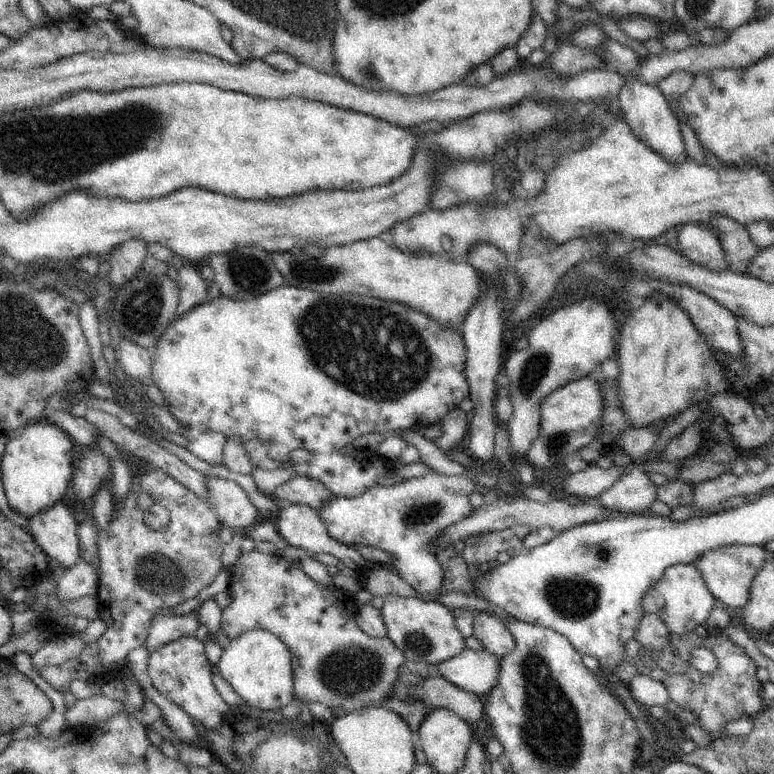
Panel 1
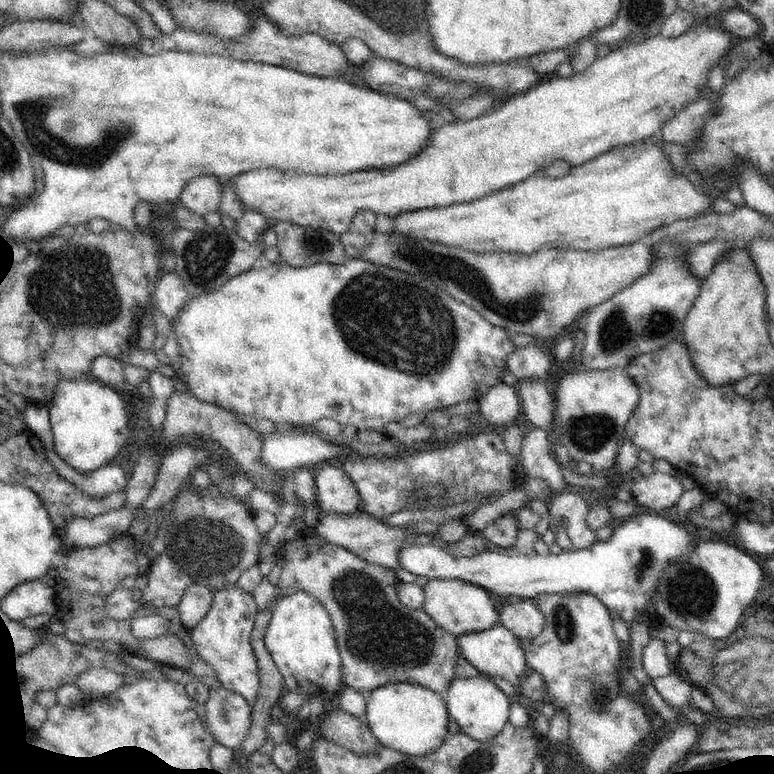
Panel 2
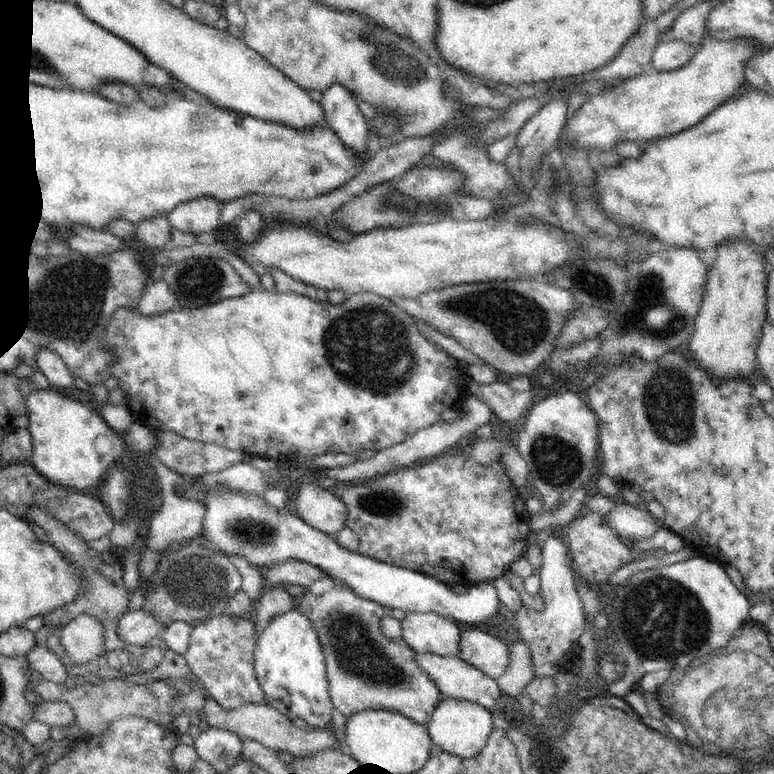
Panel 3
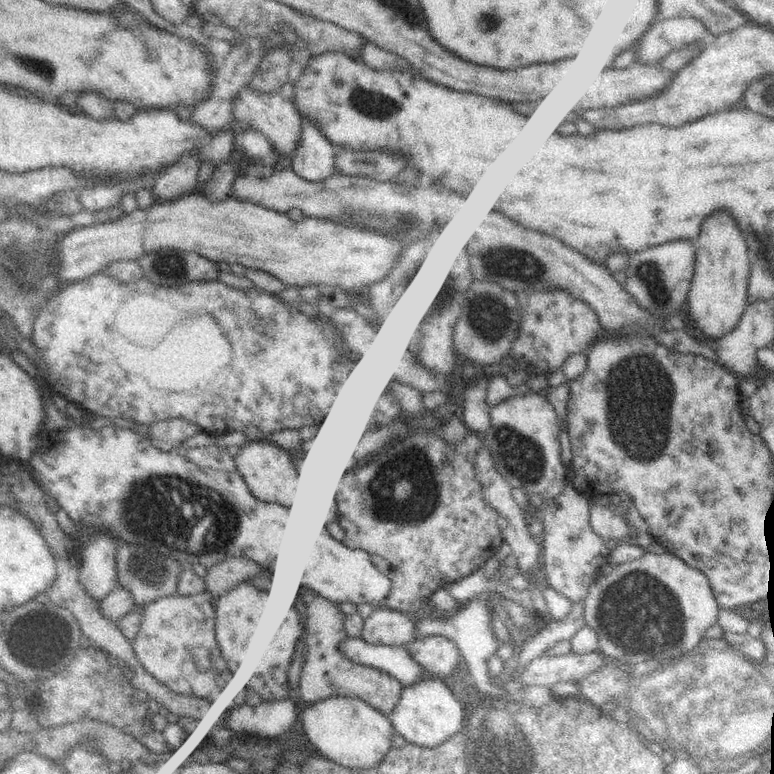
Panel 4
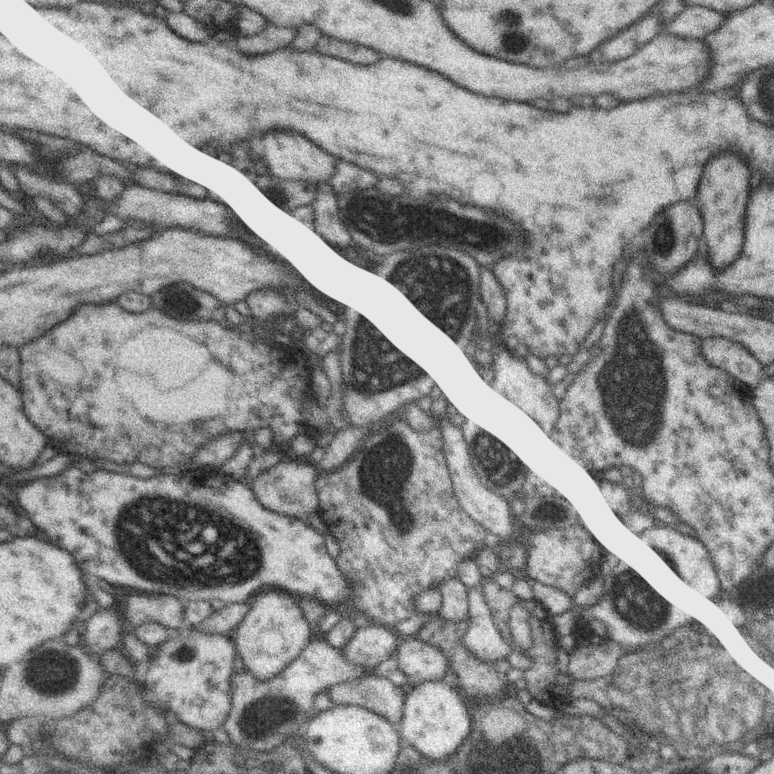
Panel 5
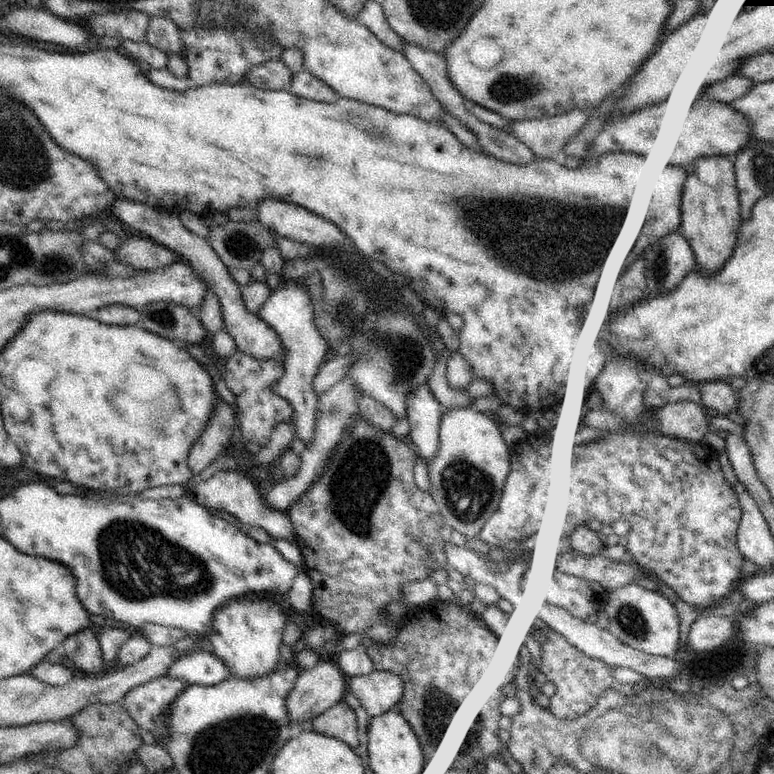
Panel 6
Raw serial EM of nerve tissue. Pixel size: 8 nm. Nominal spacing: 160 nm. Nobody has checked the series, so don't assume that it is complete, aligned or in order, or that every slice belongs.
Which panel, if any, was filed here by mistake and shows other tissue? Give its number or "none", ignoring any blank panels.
none

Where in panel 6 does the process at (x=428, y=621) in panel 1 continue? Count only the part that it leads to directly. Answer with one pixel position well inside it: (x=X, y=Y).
(x=316, y=690)

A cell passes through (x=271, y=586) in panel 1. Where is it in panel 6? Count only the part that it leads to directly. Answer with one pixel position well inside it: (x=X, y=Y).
(x=340, y=722)

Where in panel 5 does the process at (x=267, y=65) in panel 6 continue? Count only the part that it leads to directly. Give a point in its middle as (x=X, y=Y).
(x=272, y=39)

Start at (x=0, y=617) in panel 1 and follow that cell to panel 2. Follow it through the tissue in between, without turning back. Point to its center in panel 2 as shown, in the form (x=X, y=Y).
(x=31, y=599)

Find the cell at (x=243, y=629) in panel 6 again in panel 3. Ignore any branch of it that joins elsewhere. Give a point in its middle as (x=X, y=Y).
(x=289, y=663)

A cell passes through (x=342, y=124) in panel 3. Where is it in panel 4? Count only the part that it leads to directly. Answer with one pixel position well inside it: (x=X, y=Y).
(x=314, y=161)

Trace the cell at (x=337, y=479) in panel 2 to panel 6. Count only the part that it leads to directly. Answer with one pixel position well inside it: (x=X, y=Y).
(x=227, y=491)

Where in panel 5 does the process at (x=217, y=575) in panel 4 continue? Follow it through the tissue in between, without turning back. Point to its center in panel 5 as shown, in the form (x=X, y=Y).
(x=224, y=622)

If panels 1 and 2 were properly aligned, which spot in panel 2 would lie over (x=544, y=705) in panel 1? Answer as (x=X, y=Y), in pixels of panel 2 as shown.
(x=580, y=688)

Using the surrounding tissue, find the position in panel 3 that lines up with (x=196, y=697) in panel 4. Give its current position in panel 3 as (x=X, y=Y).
(x=237, y=711)

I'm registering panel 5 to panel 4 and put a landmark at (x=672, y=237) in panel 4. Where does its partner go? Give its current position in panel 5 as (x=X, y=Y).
(x=669, y=216)

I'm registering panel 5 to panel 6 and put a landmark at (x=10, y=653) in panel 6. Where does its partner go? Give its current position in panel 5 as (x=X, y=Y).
(x=42, y=640)

